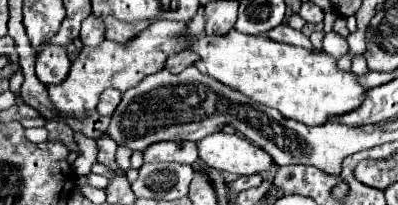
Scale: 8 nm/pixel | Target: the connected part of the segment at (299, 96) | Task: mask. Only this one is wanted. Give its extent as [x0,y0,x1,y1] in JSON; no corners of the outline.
[192,29,366,125]

